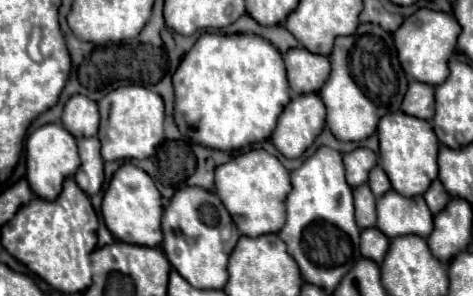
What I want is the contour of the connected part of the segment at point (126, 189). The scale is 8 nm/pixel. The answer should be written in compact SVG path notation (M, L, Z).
M124 163L112 177L104 201L102 215L110 233L120 241L132 241L136 245L158 247L160 245L160 217L162 217L162 195L156 189L152 177L132 163Z

